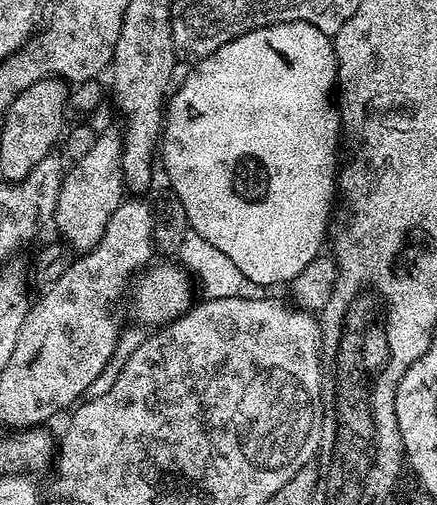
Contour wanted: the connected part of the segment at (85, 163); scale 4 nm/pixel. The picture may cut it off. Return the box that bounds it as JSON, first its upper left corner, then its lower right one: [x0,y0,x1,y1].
[53,129,124,252]

